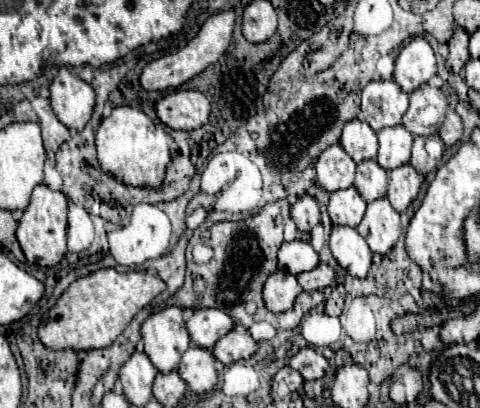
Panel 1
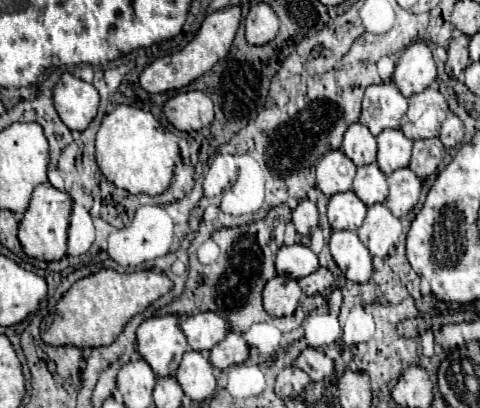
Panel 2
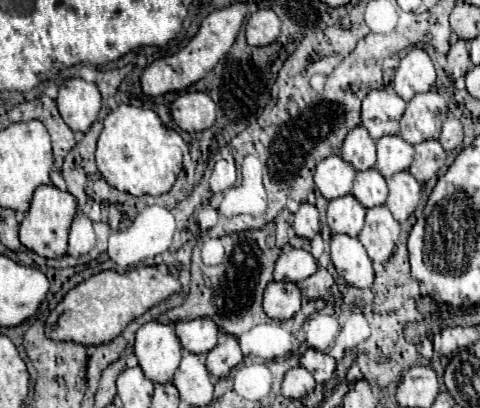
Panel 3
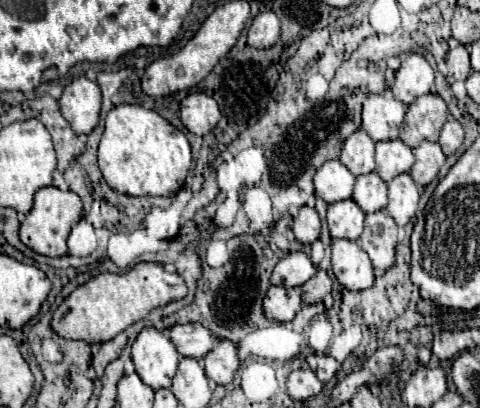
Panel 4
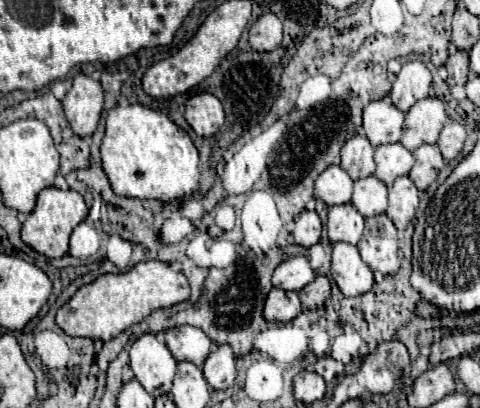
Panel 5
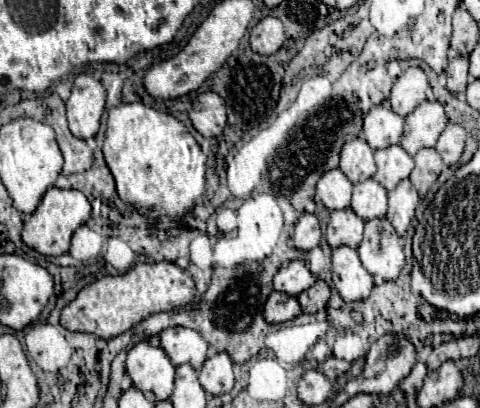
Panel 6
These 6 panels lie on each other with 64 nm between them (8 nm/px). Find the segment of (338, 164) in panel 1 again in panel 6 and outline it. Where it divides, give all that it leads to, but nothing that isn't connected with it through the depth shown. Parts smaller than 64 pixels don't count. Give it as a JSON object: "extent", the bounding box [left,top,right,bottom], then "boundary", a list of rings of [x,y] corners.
{"extent":[316,168,352,210],"boundary":[[[340,168],[324,172],[324,176],[316,184],[316,198],[328,210],[340,210],[350,206],[352,196],[352,182],[340,172]]]}

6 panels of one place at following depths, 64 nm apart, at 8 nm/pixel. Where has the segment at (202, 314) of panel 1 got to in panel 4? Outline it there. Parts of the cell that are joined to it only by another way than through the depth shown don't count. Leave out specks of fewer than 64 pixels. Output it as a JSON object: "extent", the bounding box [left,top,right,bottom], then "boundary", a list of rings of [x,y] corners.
{"extent":[170,324,216,358],"boundary":[[[176,324],[170,328],[170,338],[180,356],[204,358],[216,344],[216,336],[204,328],[204,324]]]}

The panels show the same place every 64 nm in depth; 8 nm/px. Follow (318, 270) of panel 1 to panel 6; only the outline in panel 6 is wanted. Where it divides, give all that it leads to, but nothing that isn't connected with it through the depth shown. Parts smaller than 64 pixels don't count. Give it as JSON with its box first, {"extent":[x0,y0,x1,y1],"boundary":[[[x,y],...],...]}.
{"extent":[298,280,330,312],"boundary":[[[316,280],[312,284],[312,288],[306,288],[298,296],[302,312],[320,312],[320,310],[324,310],[328,298],[330,298],[330,288],[324,280]]]}

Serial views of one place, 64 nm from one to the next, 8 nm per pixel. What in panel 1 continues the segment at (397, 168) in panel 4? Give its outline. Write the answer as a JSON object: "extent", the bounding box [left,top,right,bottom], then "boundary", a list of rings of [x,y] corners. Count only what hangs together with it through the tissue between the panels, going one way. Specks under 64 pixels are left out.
{"extent":[378,124,414,170],"boundary":[[[402,124],[392,128],[382,128],[378,134],[378,164],[386,170],[394,170],[410,160],[410,150],[414,136]]]}

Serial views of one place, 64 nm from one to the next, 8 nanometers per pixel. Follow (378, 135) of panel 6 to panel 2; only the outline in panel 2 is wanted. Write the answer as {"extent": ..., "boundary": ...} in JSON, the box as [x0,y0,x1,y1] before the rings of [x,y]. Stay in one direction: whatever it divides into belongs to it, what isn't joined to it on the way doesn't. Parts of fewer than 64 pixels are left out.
{"extent":[360,84,408,136],"boundary":[[[372,84],[364,92],[360,122],[370,128],[374,136],[378,136],[386,128],[400,128],[400,118],[406,114],[408,100],[402,92],[388,84]]]}

